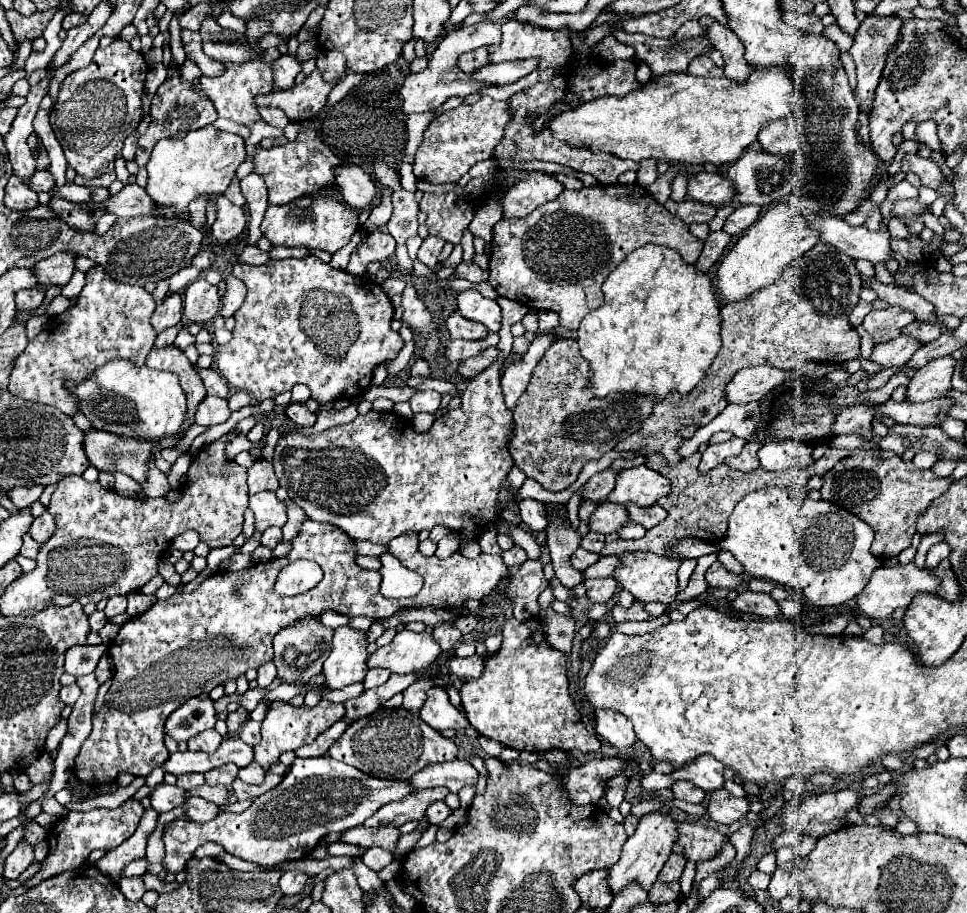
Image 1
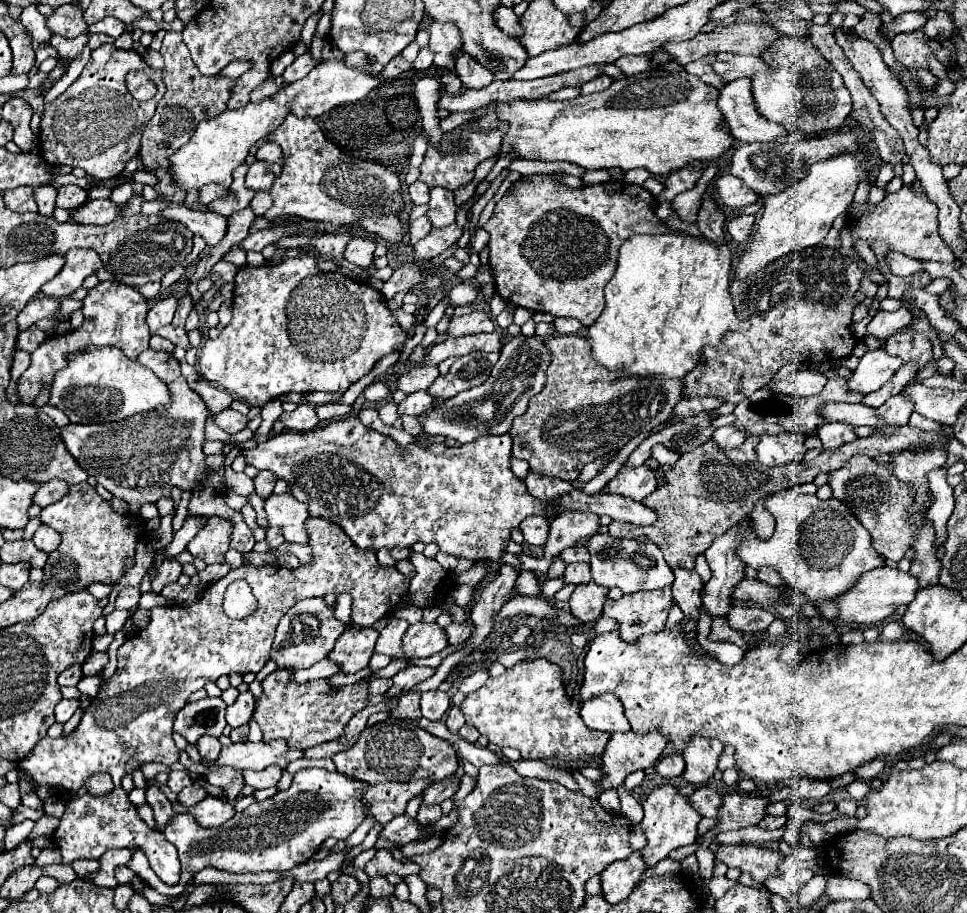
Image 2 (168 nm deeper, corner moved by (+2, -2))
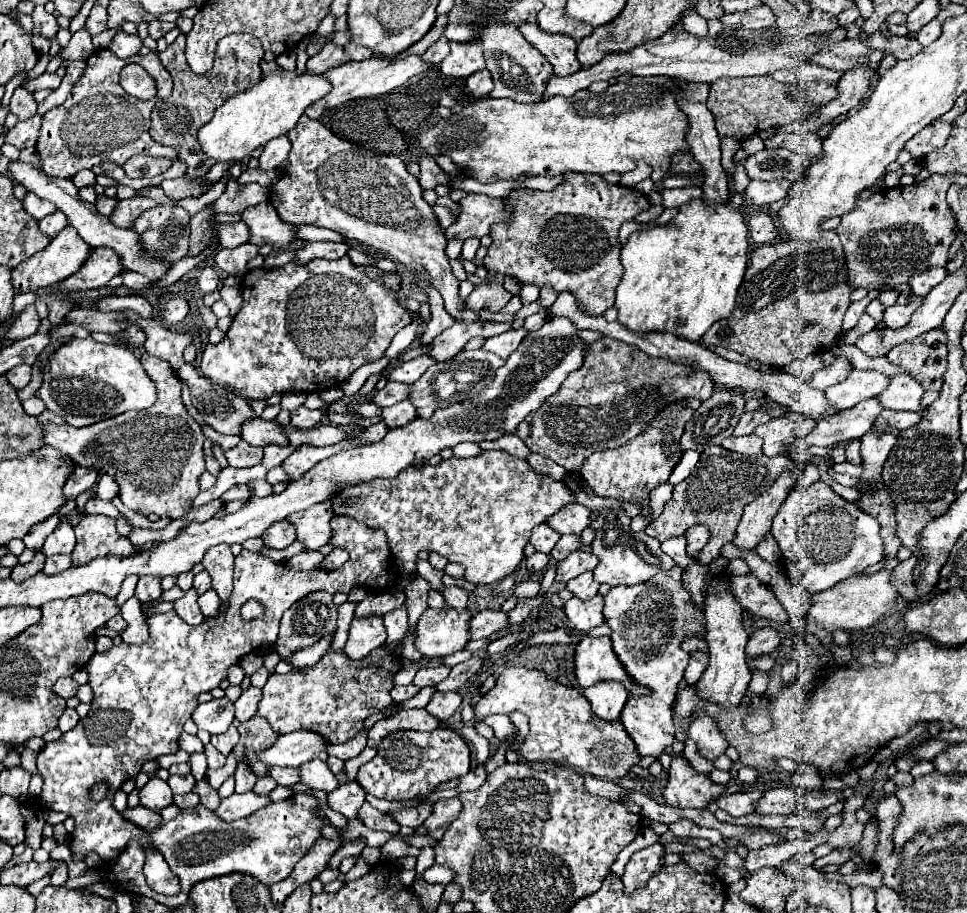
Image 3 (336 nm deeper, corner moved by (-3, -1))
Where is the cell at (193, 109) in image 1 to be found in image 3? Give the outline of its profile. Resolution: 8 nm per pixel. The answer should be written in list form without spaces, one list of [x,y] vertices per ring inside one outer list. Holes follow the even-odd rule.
[[[180,34],[168,50],[160,52],[160,62],[168,68],[174,88],[172,94],[164,100],[158,100],[154,110],[152,110],[152,124],[150,124],[150,136],[164,146],[172,146],[178,152],[178,158],[188,164],[188,176],[190,178],[200,178],[204,176],[212,166],[214,160],[210,160],[202,148],[198,148],[198,130],[210,122],[214,116],[216,108],[224,104],[228,98],[236,96],[240,90],[250,88],[258,84],[262,72],[258,62],[264,56],[264,48],[258,42],[258,38],[250,34],[230,34],[220,40],[220,46],[216,48],[214,56],[214,68],[206,74],[194,74],[190,66],[186,64],[184,56],[184,46],[186,46],[186,36]]]

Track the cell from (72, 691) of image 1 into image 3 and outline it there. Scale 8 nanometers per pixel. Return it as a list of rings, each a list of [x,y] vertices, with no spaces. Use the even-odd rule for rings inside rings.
[[[66,708],[64,710],[64,714],[60,716],[60,724],[58,724],[58,728],[60,728],[60,732],[68,732],[68,730],[72,730],[76,724],[78,724],[78,714],[76,714],[76,710],[72,710],[72,708]]]

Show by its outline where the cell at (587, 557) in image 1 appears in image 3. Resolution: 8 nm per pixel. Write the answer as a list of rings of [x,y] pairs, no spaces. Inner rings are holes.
[[[584,572],[582,576],[570,580],[566,586],[568,586],[568,590],[570,590],[576,598],[580,598],[580,600],[590,600],[590,598],[594,598],[594,596],[598,594],[598,588],[600,588],[600,584],[592,578],[592,572]]]

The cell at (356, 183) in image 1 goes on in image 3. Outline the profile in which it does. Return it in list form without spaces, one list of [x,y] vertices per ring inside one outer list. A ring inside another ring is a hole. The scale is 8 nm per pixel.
[[[416,278],[416,284],[430,296],[430,312],[432,312],[432,318],[426,324],[426,330],[424,330],[420,338],[420,344],[424,346],[429,344],[436,337],[436,334],[440,334],[446,328],[450,328],[454,324],[454,318],[444,310],[442,296],[430,284],[422,284],[418,278]]]

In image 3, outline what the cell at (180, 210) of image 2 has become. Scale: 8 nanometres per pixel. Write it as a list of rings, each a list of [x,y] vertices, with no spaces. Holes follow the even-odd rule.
[[[244,222],[218,224],[218,236],[220,236],[220,248],[236,248],[250,242],[250,230],[246,228]]]

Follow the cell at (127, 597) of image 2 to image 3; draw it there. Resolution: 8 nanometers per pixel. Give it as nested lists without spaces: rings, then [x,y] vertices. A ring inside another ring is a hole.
[[[140,576],[138,586],[136,586],[136,594],[134,594],[140,602],[150,602],[150,600],[158,600],[162,596],[162,586],[160,586],[160,578],[158,576]]]

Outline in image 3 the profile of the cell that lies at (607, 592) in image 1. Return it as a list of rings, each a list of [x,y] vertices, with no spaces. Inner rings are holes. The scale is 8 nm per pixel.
[[[596,594],[592,600],[584,602],[578,600],[576,596],[570,598],[570,602],[564,602],[564,612],[570,620],[570,624],[578,630],[578,632],[588,632],[594,626],[604,624],[604,616],[602,616],[602,608],[604,608],[604,598],[600,594]]]

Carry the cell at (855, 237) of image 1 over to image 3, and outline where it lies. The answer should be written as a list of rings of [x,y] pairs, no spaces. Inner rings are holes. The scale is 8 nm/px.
[[[932,268],[926,272],[920,272],[916,276],[910,278],[910,286],[912,286],[912,294],[916,296],[926,296],[936,284],[940,284],[946,278],[946,270],[944,268]]]

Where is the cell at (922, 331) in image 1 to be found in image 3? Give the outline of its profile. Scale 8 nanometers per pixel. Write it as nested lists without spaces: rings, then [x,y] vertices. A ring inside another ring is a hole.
[[[942,328],[924,332],[922,336],[894,346],[886,360],[904,368],[924,390],[940,390],[946,372],[946,334]]]

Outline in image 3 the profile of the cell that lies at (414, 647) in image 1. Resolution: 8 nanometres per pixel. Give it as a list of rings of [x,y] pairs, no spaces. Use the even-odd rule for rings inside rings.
[[[428,608],[416,624],[416,648],[428,658],[442,658],[464,650],[470,640],[468,622],[472,614],[464,610]]]

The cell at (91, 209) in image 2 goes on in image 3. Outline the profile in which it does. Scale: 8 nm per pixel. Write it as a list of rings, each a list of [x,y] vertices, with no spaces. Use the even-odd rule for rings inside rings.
[[[134,196],[128,200],[118,200],[118,208],[110,216],[110,222],[120,226],[120,228],[130,228],[130,224],[134,224],[134,220],[142,212],[146,212],[154,206],[158,206],[158,202],[152,198],[146,198],[146,196]]]

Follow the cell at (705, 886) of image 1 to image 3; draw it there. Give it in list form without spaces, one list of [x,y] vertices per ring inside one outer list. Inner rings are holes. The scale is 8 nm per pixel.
[[[656,843],[654,846],[648,846],[648,848],[636,852],[630,858],[626,872],[622,876],[624,890],[632,892],[638,886],[644,886],[662,866],[664,866],[664,846],[661,843]]]

